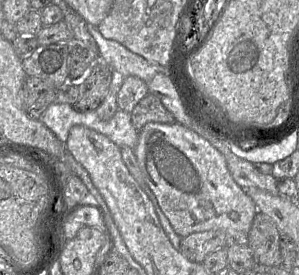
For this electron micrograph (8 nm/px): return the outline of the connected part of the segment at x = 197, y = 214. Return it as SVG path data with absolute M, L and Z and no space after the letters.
M149 122L138 132L134 154L148 187L177 235L183 238L196 232L221 229L234 236L235 240L245 241L258 211L257 207L234 181L225 157L205 138L177 122Z

